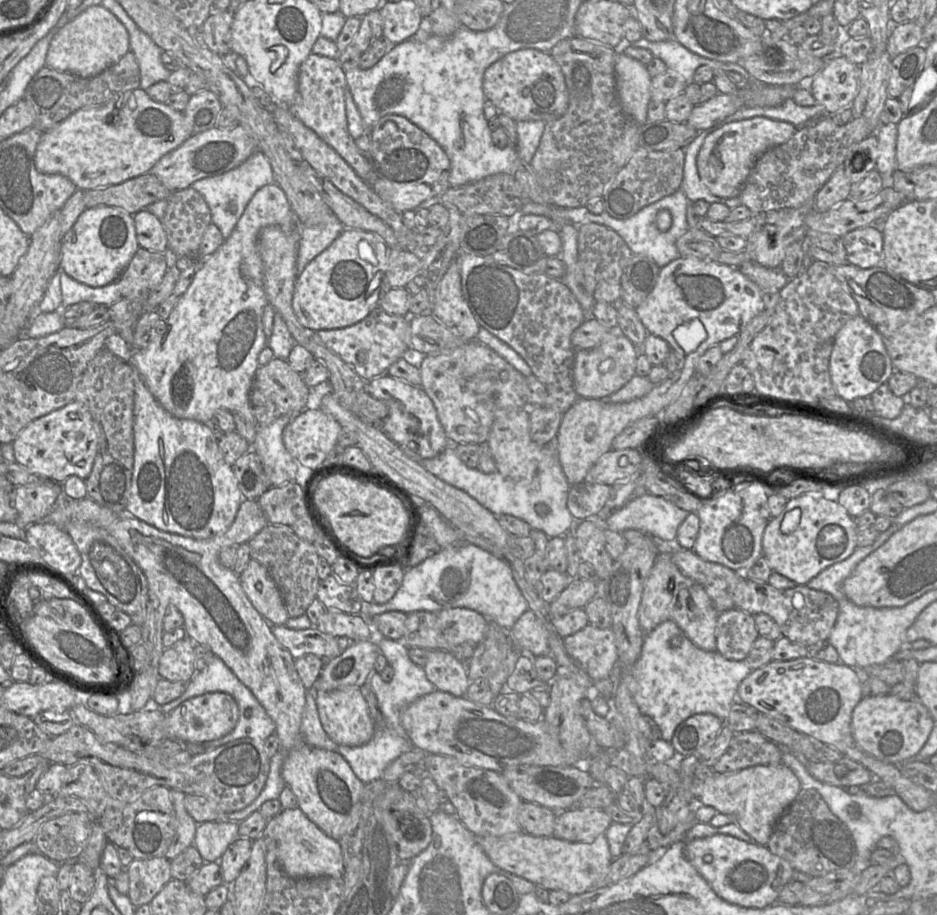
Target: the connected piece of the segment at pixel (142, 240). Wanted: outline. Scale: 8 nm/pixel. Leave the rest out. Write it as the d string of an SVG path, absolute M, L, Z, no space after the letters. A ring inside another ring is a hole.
M142 209L133 214L136 236L140 248L155 252L168 249L167 236L158 217Z

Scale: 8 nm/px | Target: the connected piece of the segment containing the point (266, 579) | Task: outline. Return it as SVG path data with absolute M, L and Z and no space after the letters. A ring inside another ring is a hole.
M251 559L239 579L253 607L270 625L286 623L289 615L281 593L263 565Z

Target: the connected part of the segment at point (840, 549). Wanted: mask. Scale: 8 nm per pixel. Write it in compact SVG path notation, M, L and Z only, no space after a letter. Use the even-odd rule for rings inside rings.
M820 492L787 500L781 513L769 520L762 537L763 557L769 567L796 585L806 585L825 568L848 558L856 548L854 518L838 502L827 500Z

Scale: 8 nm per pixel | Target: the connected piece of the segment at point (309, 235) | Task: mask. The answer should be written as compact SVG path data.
M335 215L327 223L317 226L300 226L296 277L316 256L328 248L342 233L344 226Z

